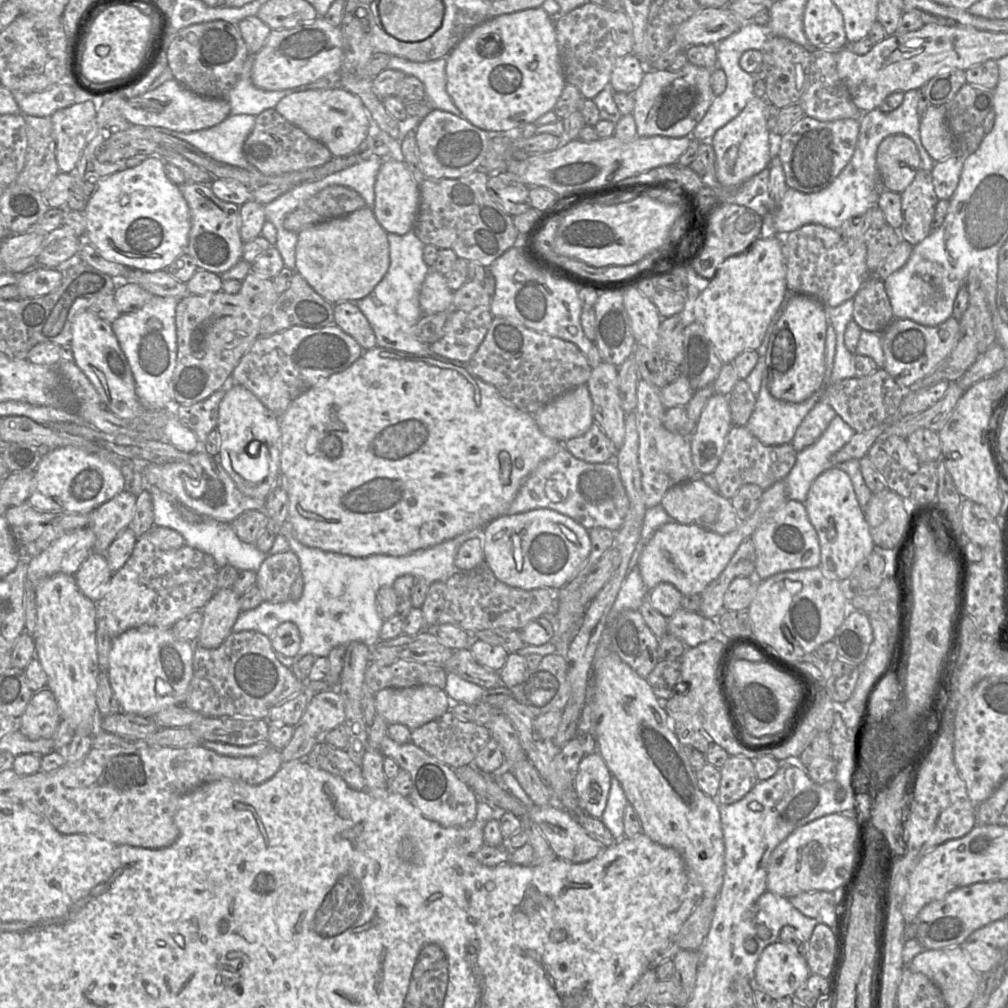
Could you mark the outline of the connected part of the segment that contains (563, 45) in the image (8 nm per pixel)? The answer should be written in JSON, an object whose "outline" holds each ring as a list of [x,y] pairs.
{"outline":[[[590,1],[554,20],[560,60],[566,82],[577,87],[585,99],[593,99],[610,83],[619,58],[633,52],[633,25],[623,10],[607,10]]]}

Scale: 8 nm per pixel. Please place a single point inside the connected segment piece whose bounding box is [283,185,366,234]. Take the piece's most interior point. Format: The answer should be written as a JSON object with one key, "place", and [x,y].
{"place":[335,201]}

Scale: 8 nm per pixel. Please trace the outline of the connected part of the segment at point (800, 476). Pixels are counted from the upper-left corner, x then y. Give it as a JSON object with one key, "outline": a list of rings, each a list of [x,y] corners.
{"outline":[[[836,414],[818,440],[797,453],[795,465],[783,480],[788,499],[804,503],[813,481],[832,467],[832,455],[846,445],[855,433]]]}

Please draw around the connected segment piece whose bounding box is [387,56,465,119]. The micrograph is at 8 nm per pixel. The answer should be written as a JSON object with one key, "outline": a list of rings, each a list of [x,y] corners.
{"outline":[[[391,56],[387,69],[394,69],[419,79],[424,87],[426,102],[432,109],[450,112],[459,118],[464,114],[455,106],[446,90],[446,58],[428,62],[412,62],[397,56]]]}

